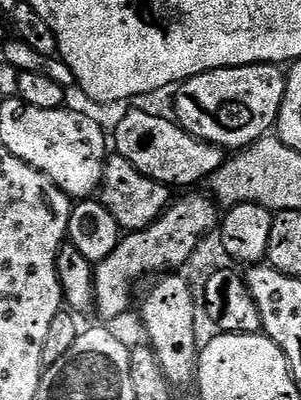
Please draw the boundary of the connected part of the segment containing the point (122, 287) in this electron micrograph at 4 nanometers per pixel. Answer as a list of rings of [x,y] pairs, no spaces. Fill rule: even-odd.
[[[189,191],[177,198],[162,212],[151,226],[141,231],[128,232],[109,257],[105,257],[94,268],[94,306],[95,313],[107,322],[119,315],[128,314],[133,301],[135,285],[145,273],[154,275],[181,269],[198,247],[201,239],[219,223],[218,206],[210,196],[203,196],[199,191]]]

